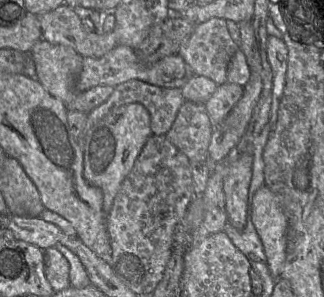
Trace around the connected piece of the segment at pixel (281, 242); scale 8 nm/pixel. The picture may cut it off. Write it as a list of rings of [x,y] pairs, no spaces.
[[[266,186],[253,195],[249,220],[262,242],[271,275],[278,278],[286,259],[288,223],[277,198]]]

